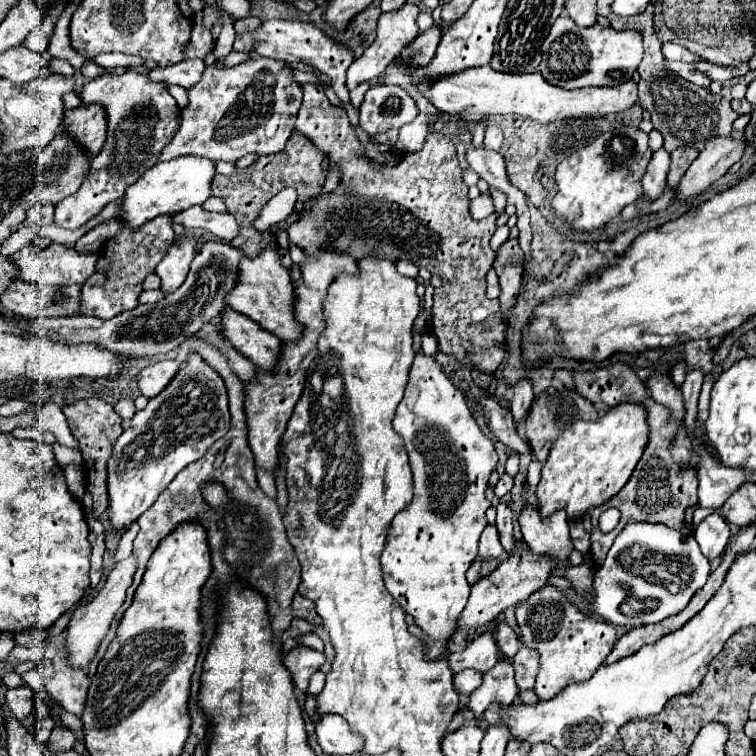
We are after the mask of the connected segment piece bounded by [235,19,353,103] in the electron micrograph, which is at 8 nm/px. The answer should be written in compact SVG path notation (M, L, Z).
M269 19L261 21L259 29L247 31L243 35L237 35L235 39L235 51L241 53L251 53L255 51L261 57L271 57L277 61L287 61L287 63L297 63L303 61L317 71L329 75L333 83L333 91L343 103L350 103L349 91L346 88L347 67L351 65L353 53L339 45L335 39L327 37L321 29L313 27L311 23L301 23L301 21L281 21L281 19Z

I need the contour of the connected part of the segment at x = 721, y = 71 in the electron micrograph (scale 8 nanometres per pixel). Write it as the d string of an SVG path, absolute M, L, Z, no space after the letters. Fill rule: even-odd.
M701 61L701 63L695 63L695 67L699 71L705 71L713 81L725 81L725 79L733 79L733 77L739 77L747 74L751 69L748 63L742 63L737 67L717 67L709 61Z

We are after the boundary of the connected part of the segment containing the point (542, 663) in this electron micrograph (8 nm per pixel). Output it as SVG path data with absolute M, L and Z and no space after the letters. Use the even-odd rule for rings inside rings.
M545 585L529 599L521 601L515 609L515 619L521 629L521 643L539 653L539 673L533 689L539 699L551 699L565 685L589 679L617 641L617 633L611 623L581 613L577 605L553 585ZM559 625L563 627L559 629Z

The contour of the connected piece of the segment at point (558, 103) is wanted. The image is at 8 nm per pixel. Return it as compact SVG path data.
M487 67L467 69L453 77L443 77L429 87L423 85L421 77L425 75L423 69L411 69L411 77L415 79L415 87L441 111L447 115L459 117L473 135L473 143L482 145L485 134L485 121L493 115L517 113L521 117L535 119L539 123L551 123L555 119L569 119L569 117L585 117L585 115L609 115L629 109L637 103L637 85L627 81L619 87L585 87L575 91L565 91L561 87L549 85L541 73L499 73Z

